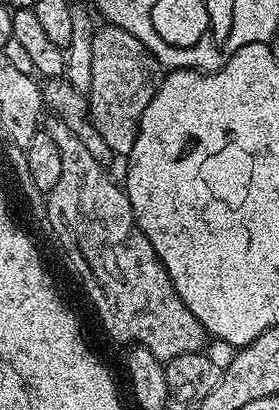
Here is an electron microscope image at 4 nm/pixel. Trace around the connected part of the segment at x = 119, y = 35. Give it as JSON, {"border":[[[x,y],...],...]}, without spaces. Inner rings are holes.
{"border":[[[108,22],[96,29],[91,42],[91,86],[87,103],[89,120],[99,130],[99,138],[107,142],[110,153],[128,157],[135,146],[143,110],[155,98],[162,75],[161,64],[135,34]]]}

